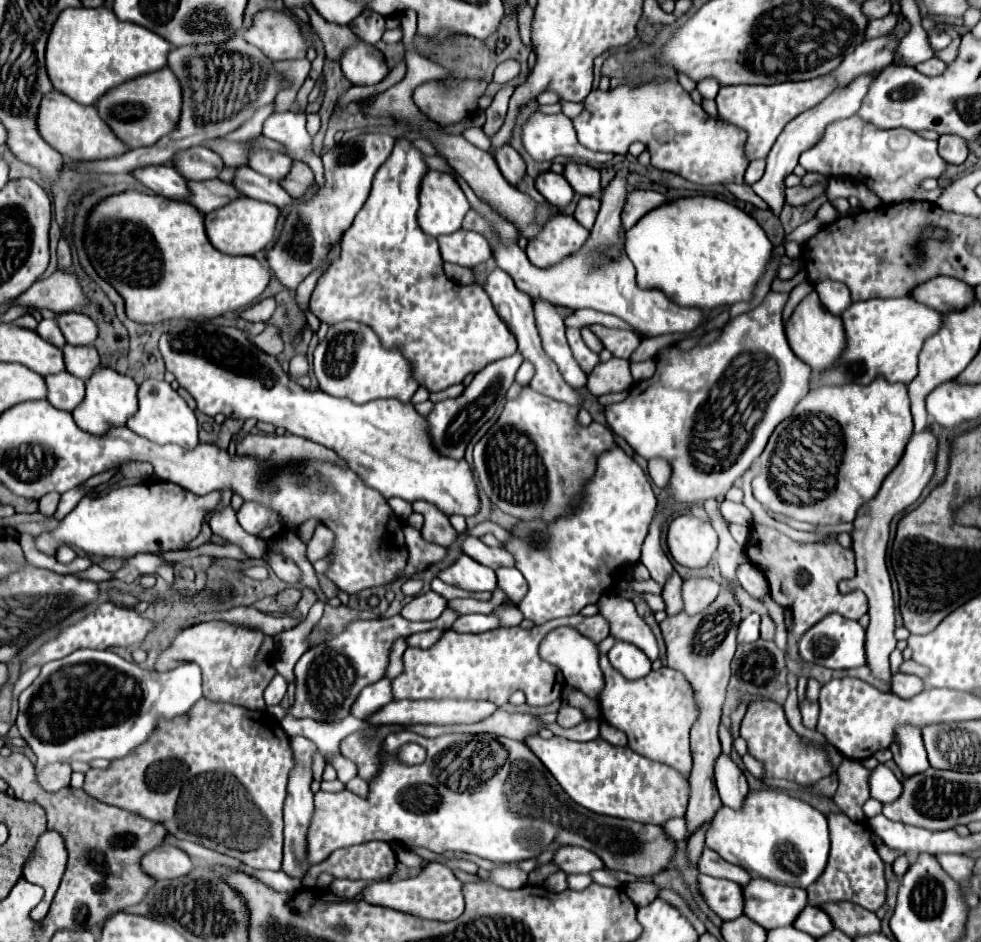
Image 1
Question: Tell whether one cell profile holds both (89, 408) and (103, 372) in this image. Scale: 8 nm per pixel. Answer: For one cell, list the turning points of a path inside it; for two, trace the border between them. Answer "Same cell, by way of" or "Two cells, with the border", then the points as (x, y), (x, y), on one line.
Same cell, by way of (93, 389)

